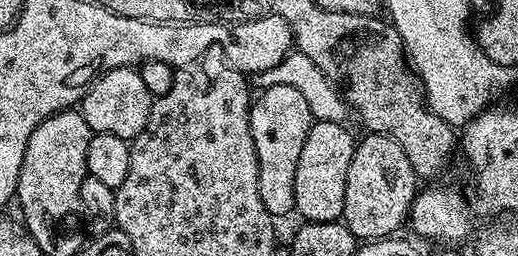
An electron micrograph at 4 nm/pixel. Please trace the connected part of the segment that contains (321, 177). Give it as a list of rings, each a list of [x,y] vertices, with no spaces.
[[[318,120],[309,127],[307,142],[303,142],[303,154],[299,154],[299,166],[295,166],[295,212],[302,216],[302,221],[314,224],[341,220],[343,193],[347,190],[347,166],[351,166],[355,147],[355,136],[345,126],[336,120]]]

